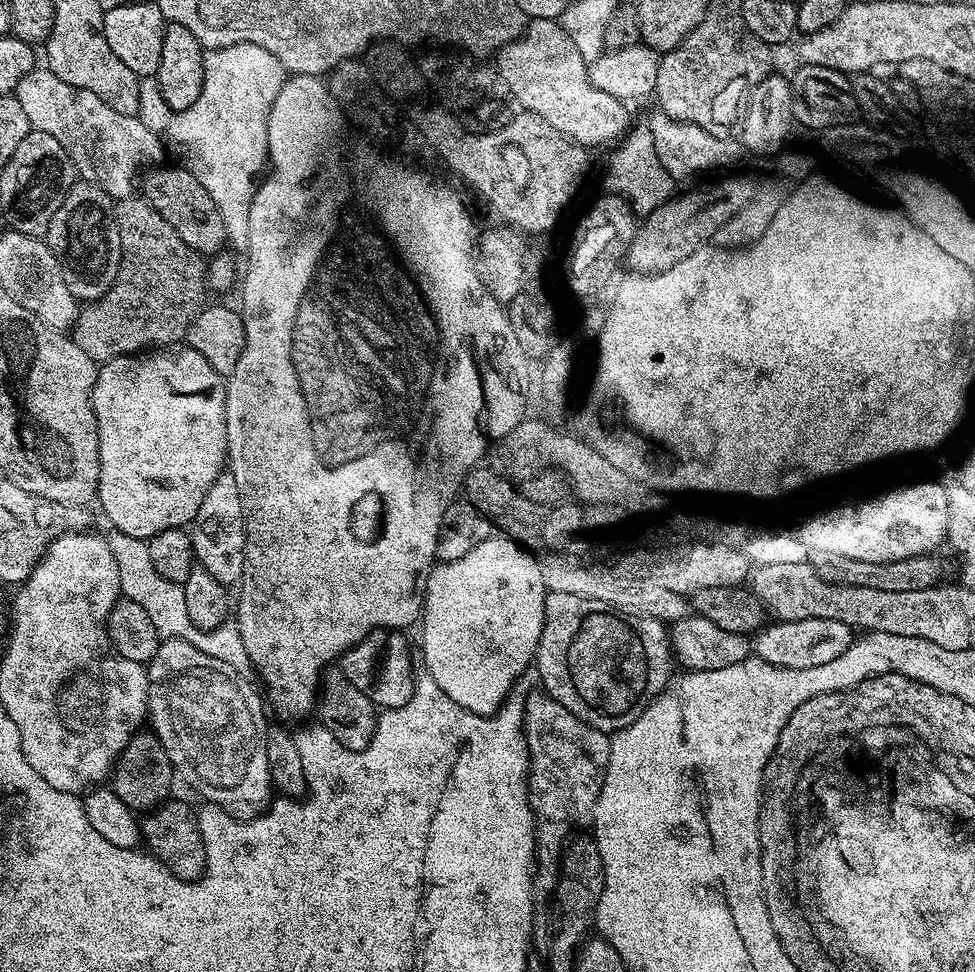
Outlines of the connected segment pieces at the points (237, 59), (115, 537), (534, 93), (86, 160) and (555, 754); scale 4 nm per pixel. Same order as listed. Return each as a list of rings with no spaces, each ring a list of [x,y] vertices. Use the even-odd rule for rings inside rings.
[[[234,44],[205,51],[202,94],[194,106],[175,113],[168,127],[167,139],[184,151],[187,167],[206,186],[206,194],[214,198],[229,245],[239,240],[241,243],[248,231],[250,202],[258,177],[268,164],[270,106],[285,79],[282,62],[257,44]]]
[[[115,530],[109,533],[106,539],[110,546],[110,554],[114,554],[114,563],[118,566],[121,597],[130,602],[138,602],[138,606],[146,610],[146,615],[150,617],[150,622],[154,622],[154,630],[158,630],[160,637],[190,642],[195,648],[202,650],[202,654],[216,658],[223,664],[249,665],[249,655],[246,654],[245,646],[242,645],[240,627],[235,619],[224,620],[222,626],[212,631],[198,630],[184,613],[183,591],[178,590],[178,585],[174,582],[166,582],[166,578],[162,578],[154,570],[154,565],[150,563],[150,550],[147,543]]]
[[[529,19],[524,33],[495,53],[494,67],[504,79],[509,97],[515,103],[517,100],[523,111],[538,114],[538,118],[550,122],[558,134],[583,148],[595,150],[603,144],[615,145],[633,123],[625,101],[610,98],[610,94],[590,82],[588,64],[582,54],[578,54],[574,38],[566,34],[559,19]]]
[[[37,66],[30,74],[26,74],[18,82],[14,95],[18,102],[22,102],[22,110],[35,131],[50,134],[58,138],[58,142],[62,142],[62,150],[66,150],[66,154],[71,158],[77,177],[81,181],[98,186],[107,196],[111,196],[113,201],[124,200],[133,195],[132,183],[135,180],[137,183],[141,169],[163,161],[160,159],[164,156],[165,141],[157,133],[146,130],[146,126],[142,126],[136,115],[127,116],[118,114],[118,110],[110,110],[110,106],[106,106],[106,102],[102,102],[98,94],[85,88],[70,86],[70,82],[62,82],[62,78],[58,78],[58,74],[54,74],[46,66]]]
[[[540,690],[533,691],[524,702],[524,740],[528,744],[528,801],[536,820],[534,908],[540,913],[547,910],[548,904],[550,908],[550,898],[556,895],[560,862],[570,837],[580,830],[575,828],[585,827],[592,819],[612,742],[609,733],[582,722]]]

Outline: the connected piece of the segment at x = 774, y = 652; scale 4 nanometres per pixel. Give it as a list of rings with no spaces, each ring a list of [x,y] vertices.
[[[803,620],[802,622],[774,622],[768,628],[755,633],[754,636],[754,656],[755,659],[762,660],[771,668],[783,670],[788,674],[799,674],[809,672],[818,666],[830,666],[838,658],[842,658],[854,643],[854,630],[848,624],[834,622],[833,620]]]

